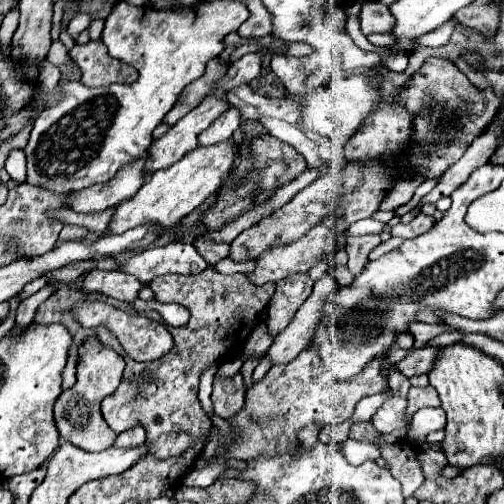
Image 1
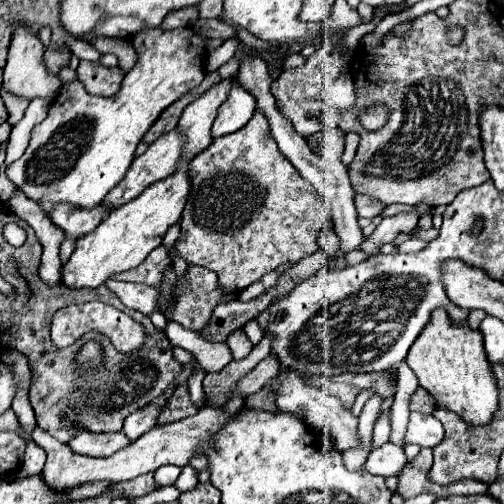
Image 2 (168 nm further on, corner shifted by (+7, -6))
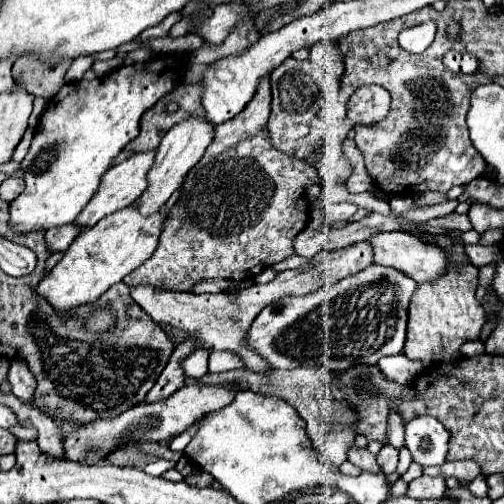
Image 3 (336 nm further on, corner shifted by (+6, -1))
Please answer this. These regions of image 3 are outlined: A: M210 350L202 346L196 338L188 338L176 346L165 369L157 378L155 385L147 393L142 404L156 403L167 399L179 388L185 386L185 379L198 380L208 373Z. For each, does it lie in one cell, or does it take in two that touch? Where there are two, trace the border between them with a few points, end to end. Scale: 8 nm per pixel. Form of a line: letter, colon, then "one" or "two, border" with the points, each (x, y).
A: two, border (202, 347), (196, 347), (181, 362), (181, 368), (186, 376)

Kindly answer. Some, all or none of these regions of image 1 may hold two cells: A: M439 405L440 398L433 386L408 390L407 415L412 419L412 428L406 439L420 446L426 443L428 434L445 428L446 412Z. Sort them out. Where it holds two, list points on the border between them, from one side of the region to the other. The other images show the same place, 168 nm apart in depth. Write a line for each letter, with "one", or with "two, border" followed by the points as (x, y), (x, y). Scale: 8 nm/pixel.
A: two, border (438, 406), (421, 407), (411, 418)

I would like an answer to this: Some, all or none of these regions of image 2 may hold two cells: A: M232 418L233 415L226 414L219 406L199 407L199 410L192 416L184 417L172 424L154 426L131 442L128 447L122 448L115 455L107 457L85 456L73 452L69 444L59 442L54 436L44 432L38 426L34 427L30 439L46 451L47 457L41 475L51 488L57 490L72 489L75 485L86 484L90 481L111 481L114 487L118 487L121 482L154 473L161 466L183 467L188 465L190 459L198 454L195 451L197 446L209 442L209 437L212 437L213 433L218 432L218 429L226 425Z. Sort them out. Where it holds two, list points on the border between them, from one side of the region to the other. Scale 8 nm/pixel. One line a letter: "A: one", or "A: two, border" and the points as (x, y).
A: one

